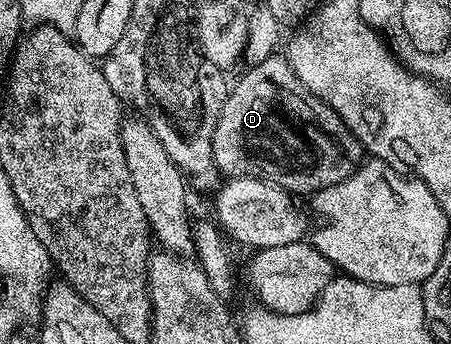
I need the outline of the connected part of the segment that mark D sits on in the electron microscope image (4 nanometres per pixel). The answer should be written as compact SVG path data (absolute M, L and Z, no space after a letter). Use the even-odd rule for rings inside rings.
M273 54L259 64L253 64L248 72L227 91L216 122L212 158L223 177L247 176L274 184L285 192L309 197L336 182L344 182L353 174L355 167L364 160L362 144L346 128L346 123L328 107L317 100L296 78L289 59L285 55ZM290 132L298 132L298 140L318 140L318 152L290 152Z

